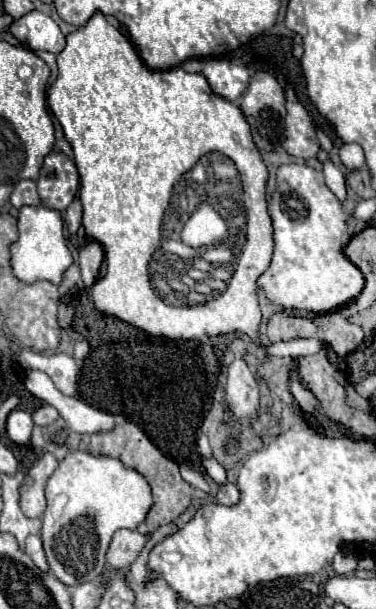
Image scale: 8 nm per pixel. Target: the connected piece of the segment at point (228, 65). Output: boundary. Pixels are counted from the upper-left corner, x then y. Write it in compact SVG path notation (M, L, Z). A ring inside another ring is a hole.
M209 59L201 71L209 81L211 89L229 99L237 101L249 87L249 71L243 65L235 65L227 59Z

